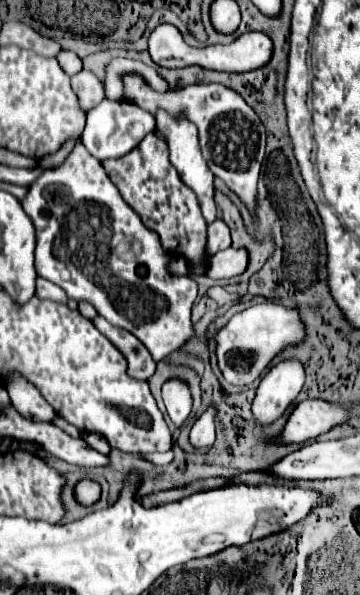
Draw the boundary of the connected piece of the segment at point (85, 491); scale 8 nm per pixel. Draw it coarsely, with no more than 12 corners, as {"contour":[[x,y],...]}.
{"contour":[[93,481],[75,487],[79,503],[91,505],[99,499],[101,487]]}

